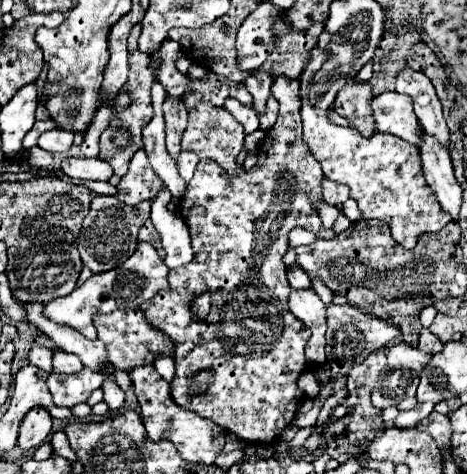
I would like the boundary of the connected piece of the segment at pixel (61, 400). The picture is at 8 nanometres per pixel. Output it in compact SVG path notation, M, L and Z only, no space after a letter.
M83 369L75 375L49 375L47 387L53 395L53 403L57 407L75 407L79 403L87 403L89 395L103 385L103 377L99 373L91 373L91 369Z

